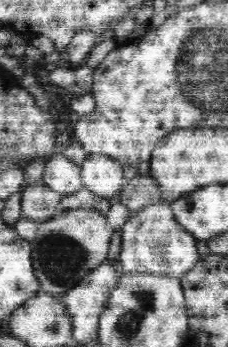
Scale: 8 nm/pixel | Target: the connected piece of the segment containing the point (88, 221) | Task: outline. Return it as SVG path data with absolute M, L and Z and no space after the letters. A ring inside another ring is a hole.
M70 207L69 210L57 214L52 219L41 222L36 237L30 242L32 244L32 263L39 281L40 291L47 291L53 296L63 297L77 285L83 275L97 267L99 263L105 262L113 232L105 214L99 210L93 210L91 207Z

